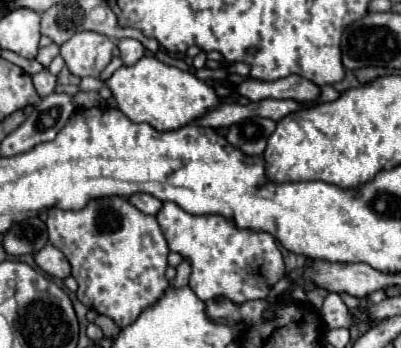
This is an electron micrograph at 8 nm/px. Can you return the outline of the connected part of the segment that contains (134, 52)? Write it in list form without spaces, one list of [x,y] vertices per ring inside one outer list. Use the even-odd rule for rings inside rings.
[[[131,38],[119,40],[119,50],[121,50],[123,66],[133,66],[133,64],[135,64],[139,58],[143,58],[143,54],[145,54],[143,44],[137,42],[137,40],[131,40]]]

